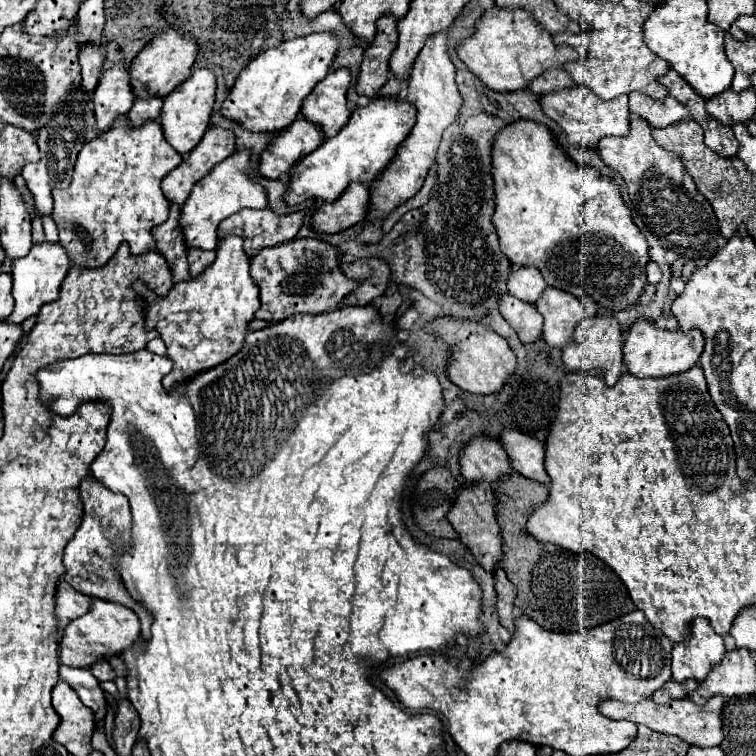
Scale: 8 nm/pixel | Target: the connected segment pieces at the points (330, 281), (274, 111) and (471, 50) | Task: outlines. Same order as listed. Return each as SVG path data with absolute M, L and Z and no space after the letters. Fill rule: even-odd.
M295 238L287 244L277 244L275 248L263 248L263 252L251 258L251 276L261 290L261 308L255 318L279 322L293 314L335 310L339 302L359 286L359 280L351 280L341 272L343 262L339 258L343 258L343 252L319 238Z
M315 32L281 42L267 52L261 52L239 76L223 102L223 114L247 130L273 132L287 128L299 114L305 96L321 82L339 52L339 38L335 32Z
M497 6L487 12L479 22L477 30L471 38L467 38L461 46L457 46L459 58L467 64L467 68L485 82L487 88L495 92L517 92L525 90L531 80L541 76L551 68L561 68L571 60L579 60L581 54L571 46L555 46L553 36L541 28L529 12L523 10L499 10Z

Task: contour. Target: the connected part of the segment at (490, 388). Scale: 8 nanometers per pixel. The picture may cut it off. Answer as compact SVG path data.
M437 318L429 326L429 332L441 334L441 338L455 348L447 376L461 390L473 394L497 394L507 384L507 380L515 374L517 356L509 348L507 340L495 334L487 326L479 326L475 322L461 322L455 318Z

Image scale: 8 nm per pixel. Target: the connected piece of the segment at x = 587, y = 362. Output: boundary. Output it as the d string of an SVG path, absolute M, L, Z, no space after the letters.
M595 316L581 320L581 324L575 330L573 342L563 348L563 364L569 372L575 370L599 370L599 378L607 382L607 386L613 386L621 374L623 374L623 338L621 328L613 316Z

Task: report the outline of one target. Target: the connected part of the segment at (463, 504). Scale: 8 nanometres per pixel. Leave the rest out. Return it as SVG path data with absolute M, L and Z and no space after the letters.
M477 484L473 488L463 488L459 492L457 502L453 504L451 512L447 514L449 522L453 524L453 528L459 532L461 542L465 542L469 546L469 550L473 552L475 560L493 574L493 570L499 566L501 562L501 554L503 554L503 538L501 538L501 528L497 524L497 512L495 512L495 494L489 488L489 484Z

